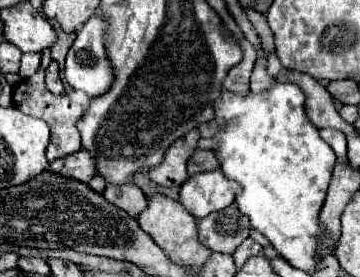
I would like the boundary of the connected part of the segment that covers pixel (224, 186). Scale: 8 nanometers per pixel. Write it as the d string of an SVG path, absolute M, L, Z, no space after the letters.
M220 170L200 172L190 176L182 188L180 198L182 206L196 218L204 218L214 210L222 210L234 202L238 184L226 180Z

